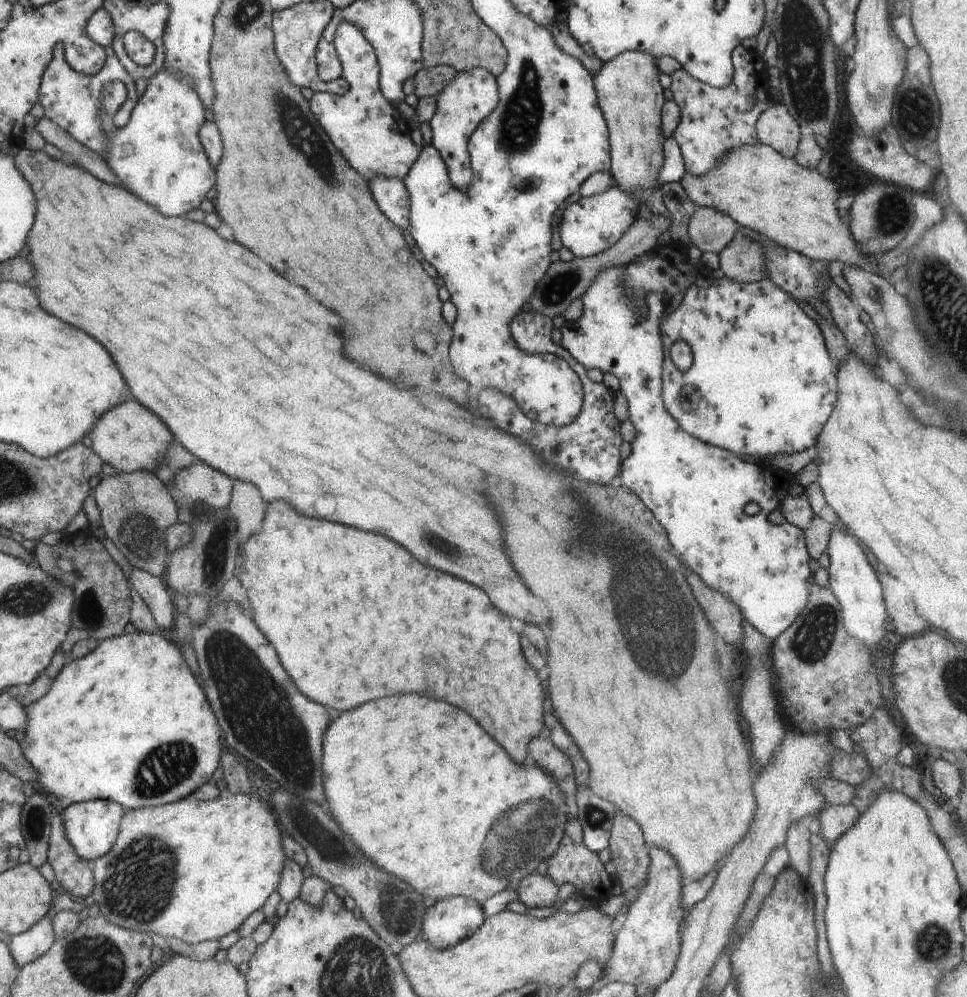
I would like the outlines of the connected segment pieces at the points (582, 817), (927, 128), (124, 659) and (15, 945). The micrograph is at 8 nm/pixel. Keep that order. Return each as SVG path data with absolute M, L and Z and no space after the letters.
M590 788L578 789L575 797L584 845L592 853L599 855L609 848L612 821L617 808L611 802L596 796Z
M919 45L908 49L906 58L906 74L896 88L894 94L894 106L892 106L892 126L898 132L898 138L902 142L911 142L915 146L930 146L936 140L938 124L940 124L940 110L938 110L938 98L930 84L930 58Z
M136 631L133 634L110 637L99 641L99 645L91 653L79 659L71 658L52 681L48 694L26 707L26 720L28 720L28 726L26 726L26 732L24 732L26 740L20 743L20 747L24 756L26 756L26 760L32 764L32 768L38 774L37 790L43 792L51 801L55 798L56 800L68 800L72 805L102 799L118 803L126 810L133 811L136 808L162 806L162 804L167 805L185 799L188 794L192 794L196 788L200 788L202 784L206 784L212 778L212 774L216 772L222 756L220 732L218 732L217 718L214 718L214 716L215 714L212 712L208 700L206 700L202 686L198 684L196 677L191 674L176 641L160 631L156 633Z
M45 917L23 935L15 935L8 942L9 952L16 967L22 969L26 964L47 954L55 944L53 922Z

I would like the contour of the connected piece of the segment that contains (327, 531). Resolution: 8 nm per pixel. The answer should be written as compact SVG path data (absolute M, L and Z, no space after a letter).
M284 502L268 504L268 514L264 518L264 530L256 536L249 538L243 547L246 552L244 560L244 570L238 575L240 584L246 588L249 602L254 609L254 622L260 629L260 632L268 639L268 642L278 653L280 664L288 672L288 676L294 680L294 684L300 688L304 696L308 696L314 702L320 702L330 708L338 710L350 710L356 708L364 702L384 698L384 696L394 696L394 694L422 694L422 696L434 696L436 700L446 700L448 704L468 712L484 732L492 736L496 744L502 746L502 750L517 764L524 765L527 763L529 753L527 746L532 739L544 735L546 728L543 725L544 710L544 688L545 682L538 680L536 670L524 660L522 650L520 650L520 636L512 632L510 628L510 618L498 612L486 592L480 588L448 576L444 572L438 572L434 568L426 568L420 564L410 552L406 552L402 546L396 542L372 534L372 532L362 532L356 528L340 526L340 524L330 524L324 520L310 520L304 518Z

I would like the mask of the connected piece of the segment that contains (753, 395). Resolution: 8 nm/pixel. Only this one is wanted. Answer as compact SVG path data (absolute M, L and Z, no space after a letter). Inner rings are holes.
M720 269L716 271L703 270L694 280L694 284L686 290L680 306L671 314L666 314L660 320L660 334L663 341L663 371L662 371L662 396L665 407L672 418L684 429L684 432L695 436L706 444L726 449L737 456L744 458L764 457L767 454L792 454L812 448L817 443L818 434L824 426L824 422L830 418L834 404L836 404L836 380L837 368L832 364L832 359L824 336L816 321L807 316L799 304L792 299L784 290L775 286L770 280L760 280L754 283L740 283L728 280L722 275ZM676 340L684 340L690 346L693 356L691 367L682 372L671 361L669 353L672 344Z

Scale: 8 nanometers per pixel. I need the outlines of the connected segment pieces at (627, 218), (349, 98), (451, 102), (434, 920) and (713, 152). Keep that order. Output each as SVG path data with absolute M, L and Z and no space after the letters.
M615 184L602 194L590 198L582 197L562 214L558 226L562 245L568 248L574 257L587 258L601 254L612 248L637 220L640 206L640 202L636 202L630 194L622 192Z
M348 22L338 24L333 44L343 69L342 77L348 81L350 90L344 96L314 93L310 100L314 118L364 179L370 181L374 176L384 176L404 181L419 158L421 148L412 141L409 121L380 93L380 66L372 44L366 41L362 30Z
M474 68L468 72L458 71L450 84L444 86L436 98L436 114L432 116L430 128L432 129L432 146L438 150L442 161L446 164L450 182L456 190L466 190L472 182L470 154L468 154L468 140L480 126L480 122L496 108L500 94L496 78L482 68Z
M450 896L426 909L420 938L428 940L434 948L446 950L474 935L485 920L480 902Z
M742 45L733 51L733 66L734 80L726 88L705 84L683 69L670 75L673 102L680 108L680 124L674 130L673 138L680 148L686 172L690 174L704 176L712 168L718 168L718 160L726 152L759 144L756 122L762 112L773 105L769 97L769 67L756 50L747 50Z

